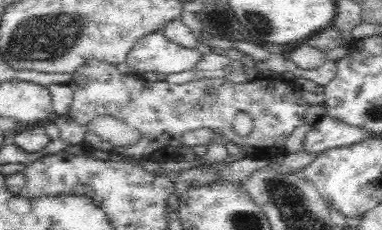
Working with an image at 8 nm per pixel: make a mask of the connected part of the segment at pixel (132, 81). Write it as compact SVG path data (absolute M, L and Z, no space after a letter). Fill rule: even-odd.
M87 58L84 65L78 66L71 74L70 82L67 85L72 89L72 102L68 109L68 116L86 126L92 118L98 115L112 115L121 118L136 128L140 133L140 140L134 146L118 147L104 142L90 131L86 131L83 136L82 144L92 146L94 149L104 150L106 152L117 153L118 155L128 155L133 159L141 161L151 160L152 162L164 162L173 160L181 161L182 155L177 150L184 146L182 135L198 129L210 129L219 132L227 142L236 144L246 152L247 156L260 158L267 152L277 148L284 147L284 143L295 128L305 124L304 114L310 106L306 101L295 93L280 96L272 94L272 80L259 77L253 81L243 83L233 83L228 81L224 74L215 79L204 78L200 81L193 81L184 84L173 84L168 81L149 82L141 75L126 75L118 71L116 65L109 64L98 58ZM238 111L248 112L253 120L253 128L246 136L241 137L234 131L232 125L233 118Z

